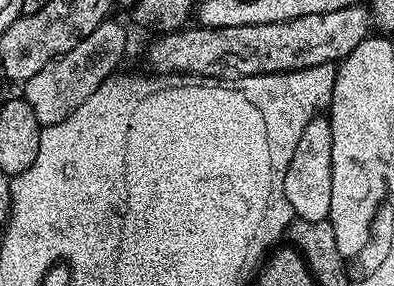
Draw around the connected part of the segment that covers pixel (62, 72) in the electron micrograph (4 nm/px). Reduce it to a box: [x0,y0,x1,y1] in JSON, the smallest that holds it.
[23,19,129,127]

